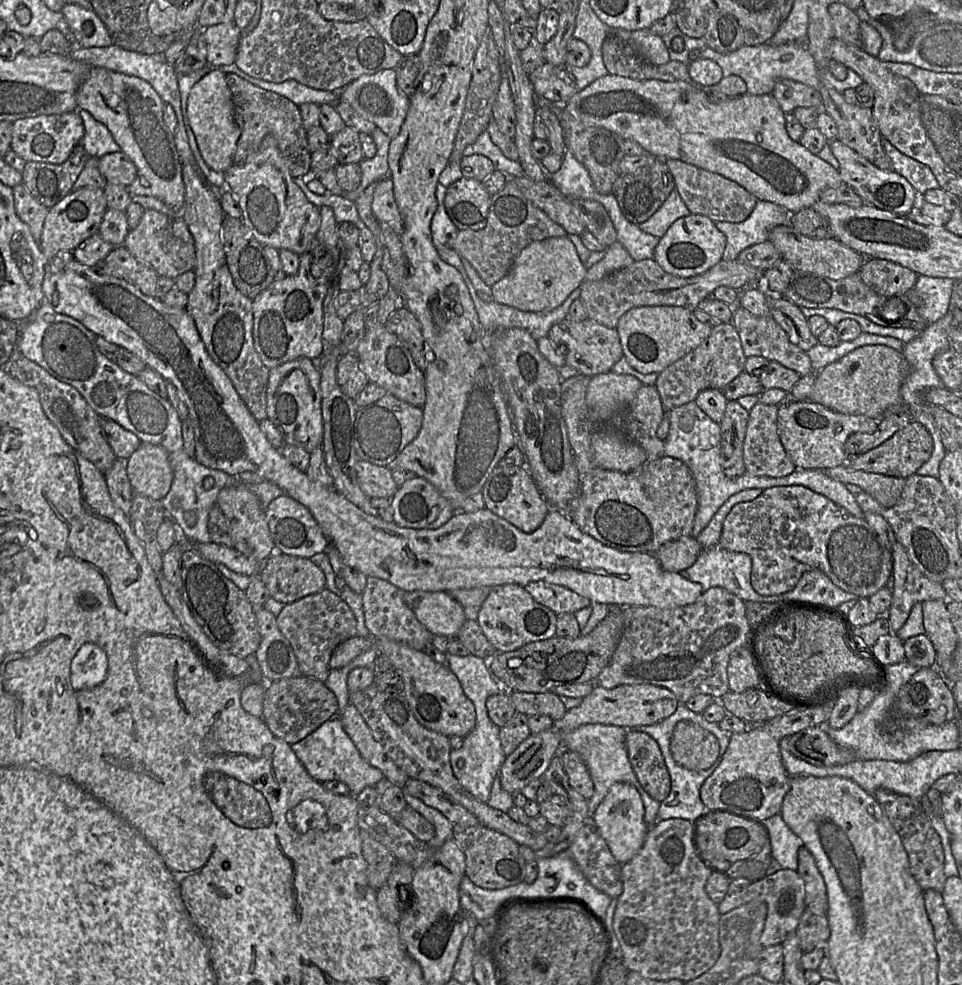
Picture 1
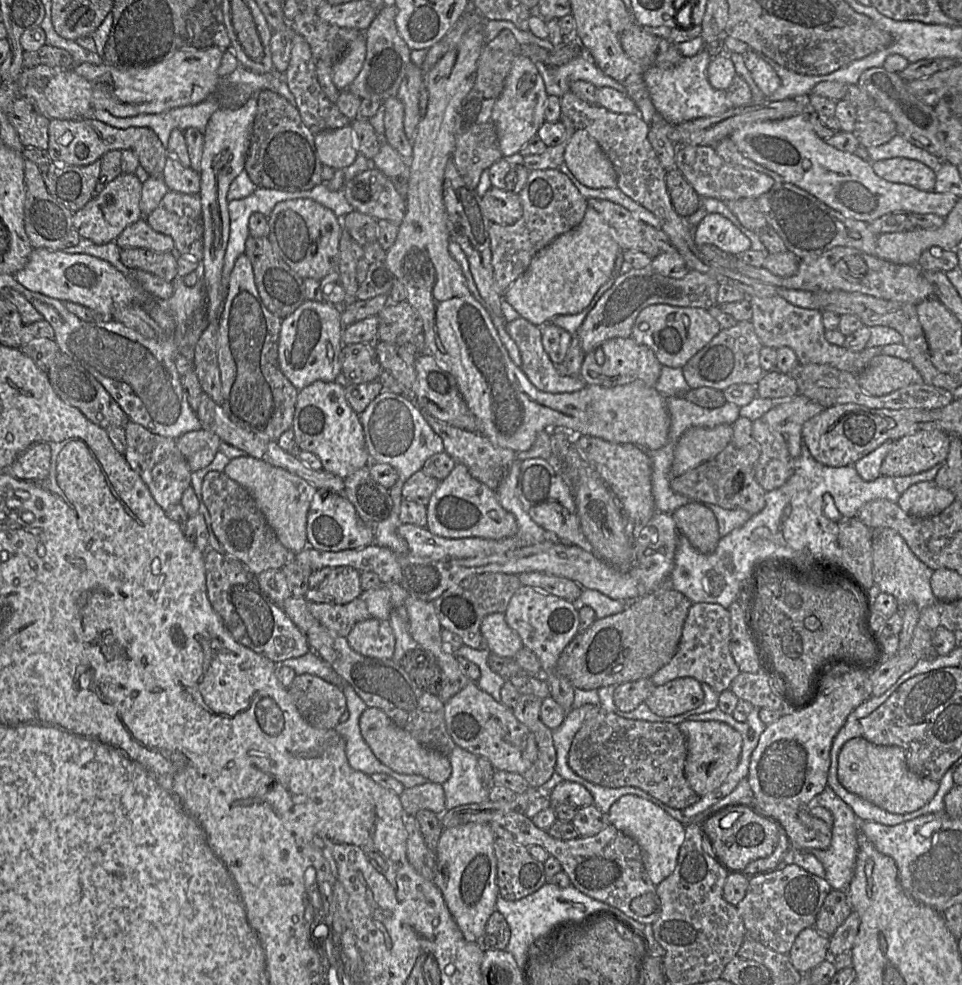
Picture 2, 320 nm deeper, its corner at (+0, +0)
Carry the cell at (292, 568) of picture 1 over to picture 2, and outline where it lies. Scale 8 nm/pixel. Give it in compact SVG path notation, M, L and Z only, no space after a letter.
M350 566L313 571L305 598L310 603L347 604L363 593L361 572Z

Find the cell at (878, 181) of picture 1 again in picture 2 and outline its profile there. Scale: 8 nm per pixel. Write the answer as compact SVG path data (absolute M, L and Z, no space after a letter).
M896 157L872 162L874 172L892 182L913 186L921 191L933 191L936 171L920 161Z

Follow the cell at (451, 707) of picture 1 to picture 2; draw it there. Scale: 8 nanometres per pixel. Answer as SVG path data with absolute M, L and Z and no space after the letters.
M470 682L445 702L445 723L457 746L488 759L495 770L522 775L537 758L538 748L534 734L515 717L513 709L496 701L481 690L476 682Z

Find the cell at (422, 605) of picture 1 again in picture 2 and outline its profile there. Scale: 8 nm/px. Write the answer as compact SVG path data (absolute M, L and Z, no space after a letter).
M493 613L486 616L481 623L481 634L490 653L505 658L514 658L523 648L519 634L509 627L504 613Z

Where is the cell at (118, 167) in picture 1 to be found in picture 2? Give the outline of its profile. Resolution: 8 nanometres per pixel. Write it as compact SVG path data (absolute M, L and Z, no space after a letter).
M173 156L168 157L162 178L170 191L198 195L201 189L200 173L183 166Z

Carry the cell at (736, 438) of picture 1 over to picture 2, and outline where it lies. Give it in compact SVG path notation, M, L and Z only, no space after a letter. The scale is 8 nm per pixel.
M738 418L733 424L733 435L728 445L714 458L671 479L671 488L677 494L687 497L690 502L707 506L718 506L727 510L745 510L752 516L765 507L766 491L755 479L756 464L760 448L753 438L752 422Z

